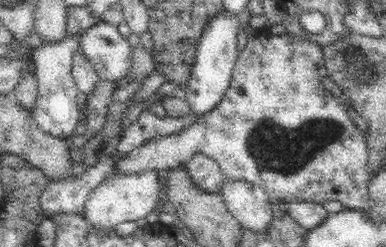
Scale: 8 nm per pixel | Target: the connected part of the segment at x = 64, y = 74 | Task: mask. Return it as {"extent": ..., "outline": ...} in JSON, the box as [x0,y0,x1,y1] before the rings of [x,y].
{"extent":[30,37,79,139],"outline":[[[69,37],[62,44],[44,44],[34,47],[32,61],[37,74],[38,93],[30,110],[38,129],[58,139],[70,139],[76,133],[79,121],[78,88],[71,74],[71,53],[78,48],[79,37]]]}

